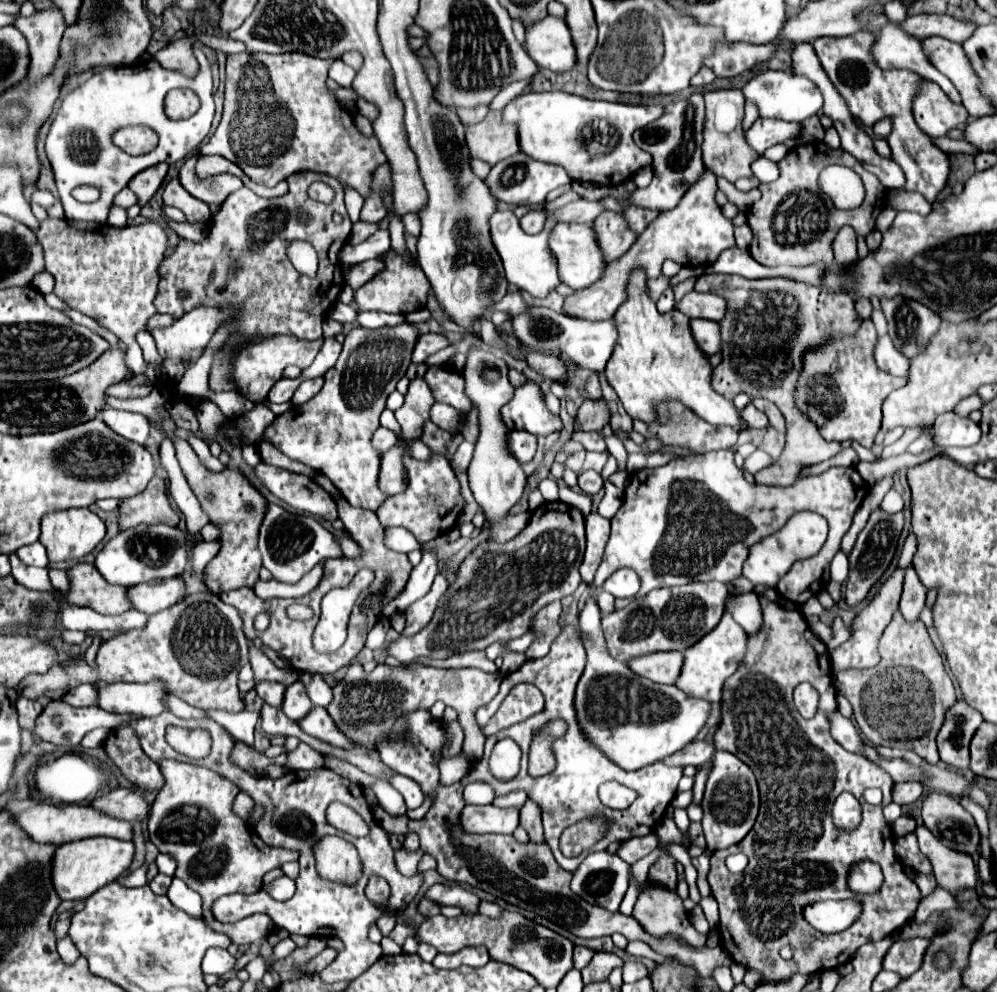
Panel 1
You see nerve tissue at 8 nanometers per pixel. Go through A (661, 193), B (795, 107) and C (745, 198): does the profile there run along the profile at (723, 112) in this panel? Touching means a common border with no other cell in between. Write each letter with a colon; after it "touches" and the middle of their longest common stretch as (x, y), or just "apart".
A: touches (702, 129)
B: touches (742, 94)
C: touches (726, 179)

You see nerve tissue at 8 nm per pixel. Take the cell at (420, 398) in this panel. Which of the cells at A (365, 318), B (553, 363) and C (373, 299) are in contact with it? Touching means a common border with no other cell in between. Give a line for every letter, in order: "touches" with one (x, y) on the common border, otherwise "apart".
A: apart
B: apart
C: apart

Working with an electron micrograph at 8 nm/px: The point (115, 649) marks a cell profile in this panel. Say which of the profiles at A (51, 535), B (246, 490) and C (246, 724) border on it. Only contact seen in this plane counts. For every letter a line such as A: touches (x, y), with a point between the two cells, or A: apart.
A: apart
B: touches (212, 592)
C: touches (223, 710)

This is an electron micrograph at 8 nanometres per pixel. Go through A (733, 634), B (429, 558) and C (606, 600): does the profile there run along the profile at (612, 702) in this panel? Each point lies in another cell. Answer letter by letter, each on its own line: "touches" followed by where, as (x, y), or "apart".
A: touches (691, 695)
B: apart
C: touches (597, 605)

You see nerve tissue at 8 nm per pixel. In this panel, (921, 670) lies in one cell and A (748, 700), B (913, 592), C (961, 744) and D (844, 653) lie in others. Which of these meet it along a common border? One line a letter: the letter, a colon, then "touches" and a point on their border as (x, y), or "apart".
A: touches (833, 683)
B: touches (905, 617)
C: touches (938, 732)
D: touches (877, 648)

